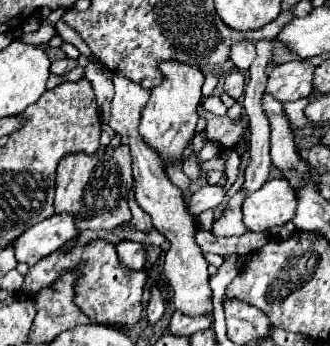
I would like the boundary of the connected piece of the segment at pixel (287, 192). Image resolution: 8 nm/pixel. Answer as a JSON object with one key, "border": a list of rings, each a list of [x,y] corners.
{"border":[[[285,178],[269,180],[243,202],[243,222],[253,232],[267,232],[273,226],[283,226],[293,220],[295,212],[295,190]]]}

